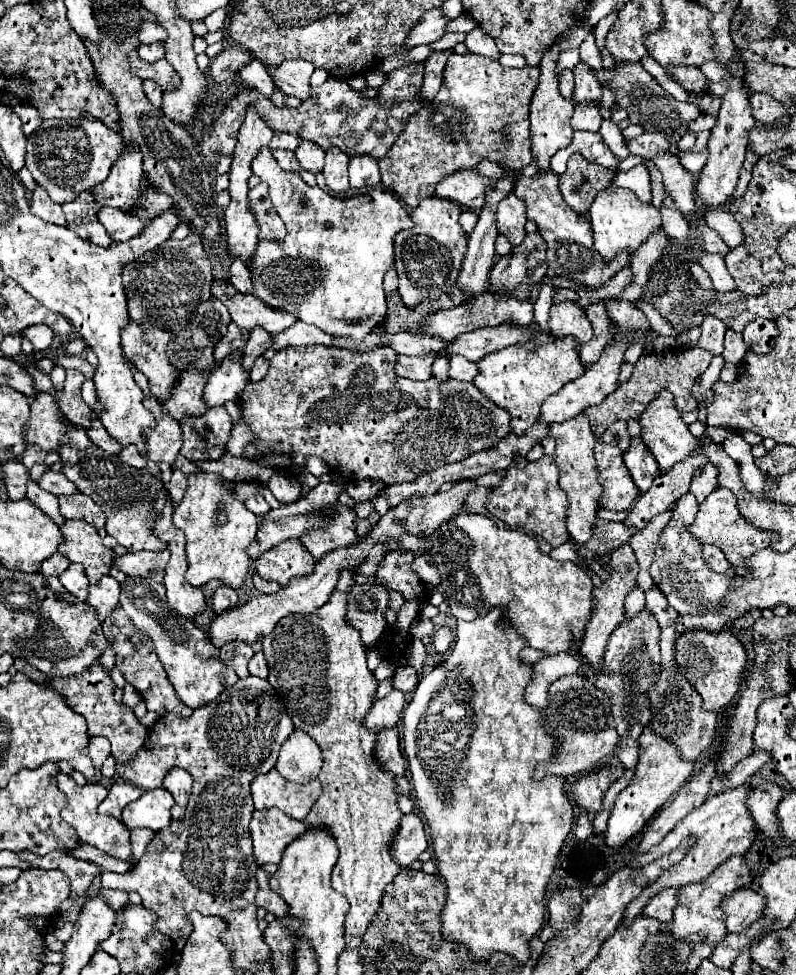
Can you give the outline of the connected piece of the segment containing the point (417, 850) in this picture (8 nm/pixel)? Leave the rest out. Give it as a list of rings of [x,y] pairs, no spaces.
[[[414,812],[404,814],[400,820],[400,830],[392,836],[390,854],[394,862],[398,862],[402,868],[408,868],[414,860],[418,860],[418,856],[426,850],[426,846],[428,840],[424,834],[422,820]]]

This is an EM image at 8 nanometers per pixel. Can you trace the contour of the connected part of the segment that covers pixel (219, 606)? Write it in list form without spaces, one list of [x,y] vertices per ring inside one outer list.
[[[220,586],[216,592],[214,592],[214,612],[220,614],[224,610],[230,610],[230,608],[236,608],[238,606],[238,592],[234,588],[228,588],[228,586]]]

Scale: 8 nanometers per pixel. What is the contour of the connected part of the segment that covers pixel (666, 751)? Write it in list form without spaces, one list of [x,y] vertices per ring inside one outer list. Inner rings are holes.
[[[650,726],[644,728],[640,740],[638,740],[638,766],[634,770],[632,782],[616,796],[616,802],[610,810],[608,828],[604,832],[604,840],[610,848],[622,848],[632,836],[636,836],[644,824],[652,818],[652,814],[662,808],[672,794],[692,776],[694,762],[682,762],[678,750],[668,744],[664,738],[656,736]]]

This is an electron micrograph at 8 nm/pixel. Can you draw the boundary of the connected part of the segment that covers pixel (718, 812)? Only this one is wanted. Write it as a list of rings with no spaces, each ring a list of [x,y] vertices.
[[[744,784],[740,788],[710,796],[702,806],[698,806],[682,822],[678,822],[676,828],[660,844],[656,844],[654,848],[650,848],[650,852],[638,856],[632,862],[632,868],[640,868],[652,860],[658,860],[662,854],[664,856],[670,854],[674,848],[678,848],[678,844],[682,844],[684,838],[696,836],[696,842],[686,850],[686,856],[678,864],[674,864],[666,872],[662,872],[656,882],[652,882],[638,898],[634,898],[628,904],[624,918],[622,918],[622,924],[632,924],[632,920],[636,920],[636,916],[644,910],[644,906],[650,902],[650,898],[656,896],[658,892],[662,892],[666,888],[682,888],[682,886],[694,884],[698,880],[704,880],[706,876],[710,876],[710,872],[714,872],[714,868],[718,868],[730,856],[744,856],[746,854],[746,850],[754,842],[754,818],[750,816],[748,808],[746,808],[748,794],[750,794],[750,788],[748,788],[748,784]]]

